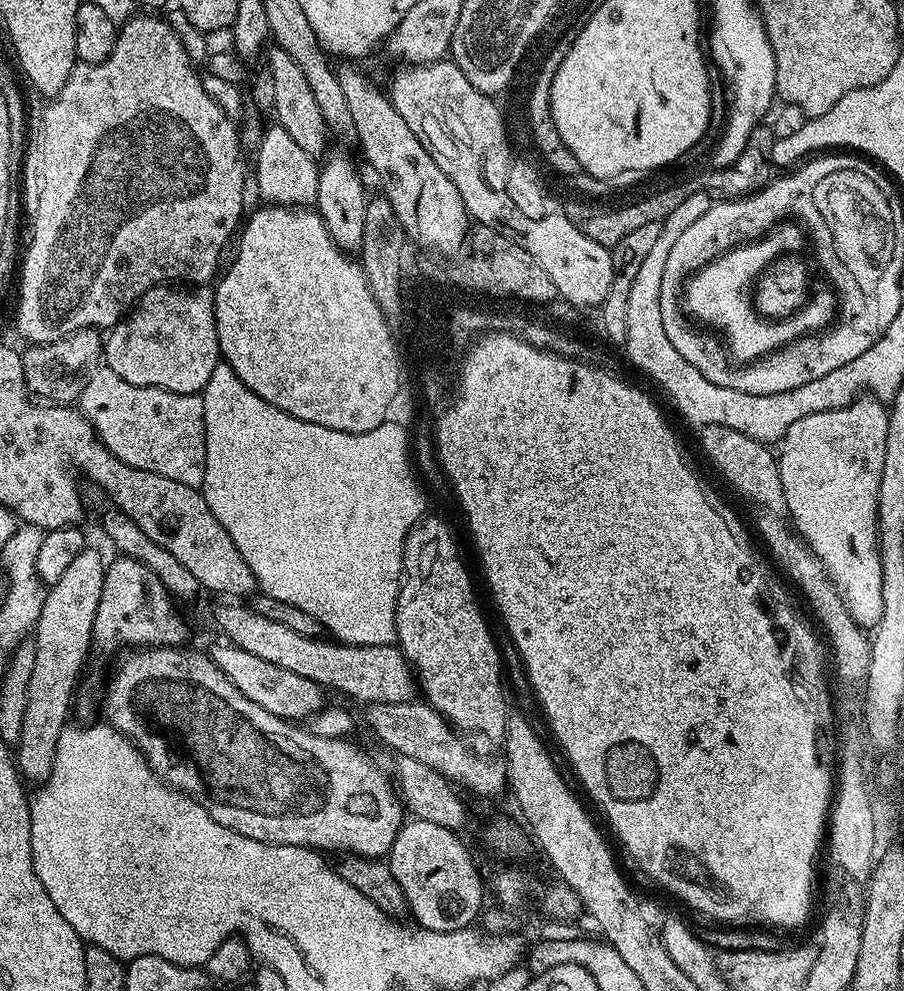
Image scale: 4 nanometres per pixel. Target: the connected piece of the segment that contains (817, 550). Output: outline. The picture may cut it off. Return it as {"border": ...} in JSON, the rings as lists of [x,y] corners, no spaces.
{"border":[[[856,398],[844,408],[826,410],[818,414],[806,414],[806,418],[798,418],[794,426],[786,430],[783,440],[778,444],[778,463],[780,465],[780,477],[782,478],[782,494],[787,515],[792,515],[796,523],[795,531],[802,534],[812,553],[824,563],[824,569],[832,579],[832,585],[843,598],[848,613],[852,615],[852,621],[860,625],[861,629],[875,629],[876,624],[882,618],[882,562],[880,561],[880,541],[878,539],[878,525],[876,511],[878,510],[878,490],[882,482],[881,461],[886,460],[886,430],[888,429],[888,408],[875,398]]]}

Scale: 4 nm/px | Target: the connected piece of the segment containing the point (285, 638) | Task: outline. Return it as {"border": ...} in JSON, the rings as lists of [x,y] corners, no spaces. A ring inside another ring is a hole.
{"border":[[[224,602],[221,608],[212,612],[212,620],[221,632],[223,639],[236,648],[246,650],[246,654],[258,654],[266,662],[274,662],[274,666],[282,666],[282,670],[290,670],[293,674],[302,674],[302,678],[310,678],[310,682],[320,685],[325,690],[333,688],[344,696],[353,696],[361,700],[361,705],[370,704],[397,704],[413,699],[418,692],[418,684],[414,679],[414,669],[399,647],[387,644],[386,646],[366,646],[365,644],[342,644],[332,638],[317,638],[298,634],[287,626],[281,626],[271,618],[258,614],[255,607],[248,608],[244,602]]]}

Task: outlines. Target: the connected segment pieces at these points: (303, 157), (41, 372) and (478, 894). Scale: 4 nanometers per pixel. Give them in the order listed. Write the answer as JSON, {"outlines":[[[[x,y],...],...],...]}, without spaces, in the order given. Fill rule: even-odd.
{"outlines":[[[[277,123],[265,127],[256,152],[256,188],[268,206],[312,206],[316,203],[320,170],[317,161],[282,126]]],[[[84,329],[58,342],[29,345],[25,349],[21,351],[22,368],[29,393],[49,403],[72,404],[79,399],[101,359],[103,341],[97,329]]],[[[412,818],[400,827],[394,838],[394,846],[388,851],[386,857],[388,865],[394,878],[398,878],[398,886],[402,886],[402,894],[408,903],[411,919],[416,919],[413,921],[426,930],[453,932],[471,928],[477,923],[478,917],[485,907],[485,881],[484,884],[480,881],[480,872],[476,869],[476,864],[472,861],[467,846],[459,840],[460,838],[457,833],[446,830],[446,826],[434,826],[434,822]]]]}

